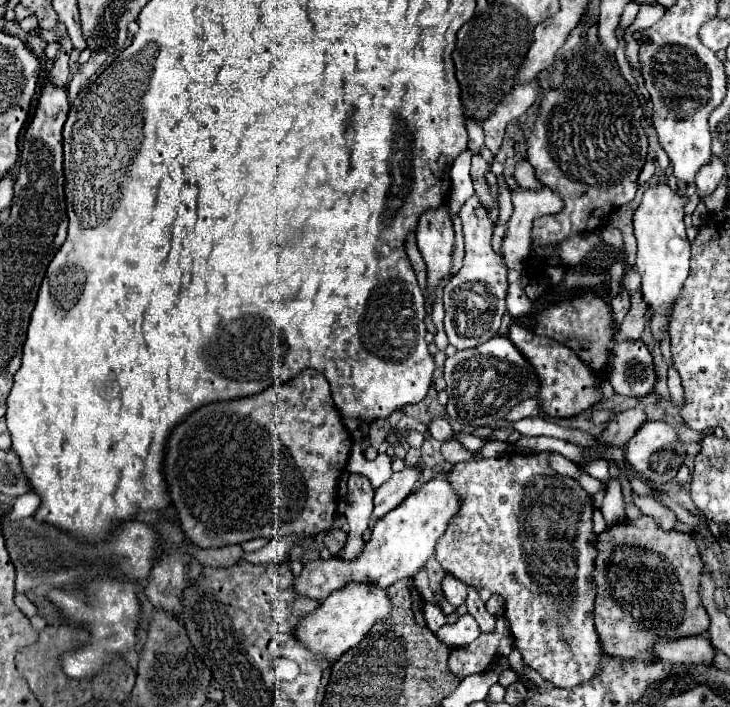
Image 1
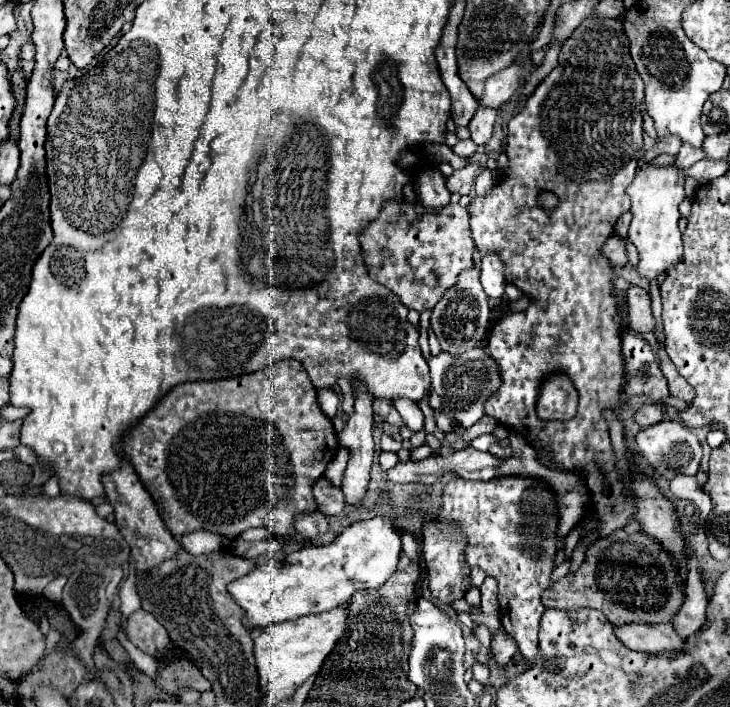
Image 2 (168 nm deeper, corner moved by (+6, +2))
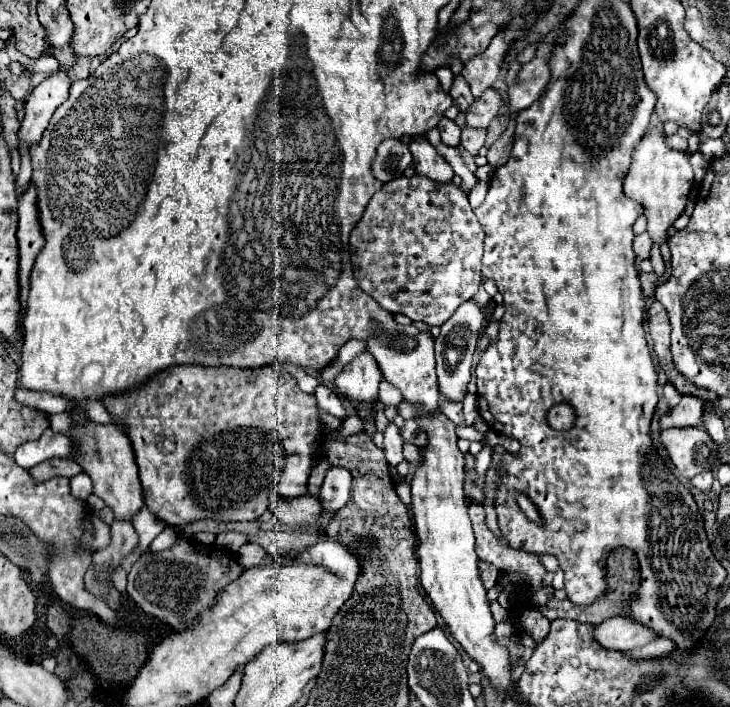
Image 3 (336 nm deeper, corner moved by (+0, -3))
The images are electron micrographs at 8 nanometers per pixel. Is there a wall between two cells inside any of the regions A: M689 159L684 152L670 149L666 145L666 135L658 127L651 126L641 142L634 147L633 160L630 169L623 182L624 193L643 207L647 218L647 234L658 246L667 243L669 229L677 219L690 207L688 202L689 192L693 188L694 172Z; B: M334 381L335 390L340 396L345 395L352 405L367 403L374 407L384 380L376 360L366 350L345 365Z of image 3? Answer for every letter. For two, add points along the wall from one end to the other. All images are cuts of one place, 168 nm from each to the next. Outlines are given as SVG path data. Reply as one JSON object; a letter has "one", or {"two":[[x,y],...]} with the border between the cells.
{"A":"one","B":"one"}

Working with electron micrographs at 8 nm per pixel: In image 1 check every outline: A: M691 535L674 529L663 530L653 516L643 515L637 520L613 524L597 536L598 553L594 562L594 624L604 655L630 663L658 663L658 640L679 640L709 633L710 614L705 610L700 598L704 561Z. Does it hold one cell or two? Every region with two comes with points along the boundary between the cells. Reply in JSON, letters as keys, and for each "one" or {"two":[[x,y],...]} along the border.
{"A":"one"}

